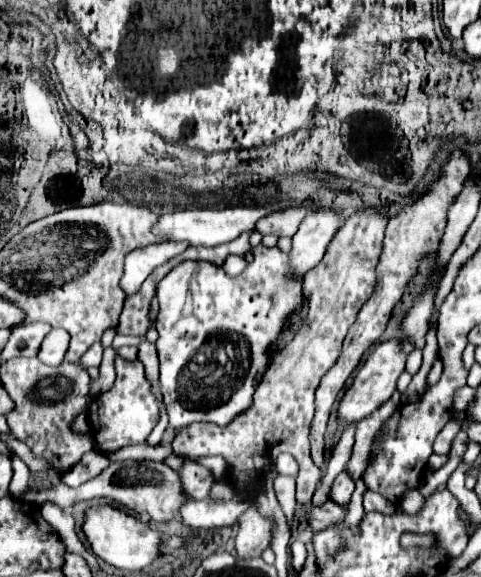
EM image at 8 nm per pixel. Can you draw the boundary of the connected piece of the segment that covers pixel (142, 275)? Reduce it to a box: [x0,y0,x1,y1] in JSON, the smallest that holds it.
[120,241,188,295]

